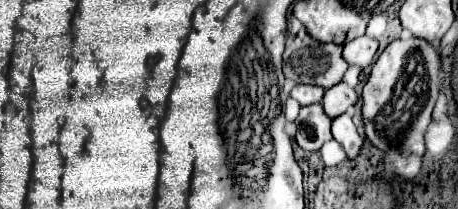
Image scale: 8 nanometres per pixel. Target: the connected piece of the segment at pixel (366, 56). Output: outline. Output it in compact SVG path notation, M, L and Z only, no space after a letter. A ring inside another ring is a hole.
M359 36L351 42L345 44L343 48L343 58L351 64L351 66L359 66L359 68L365 68L373 62L373 56L377 52L377 46L379 42L371 36Z

